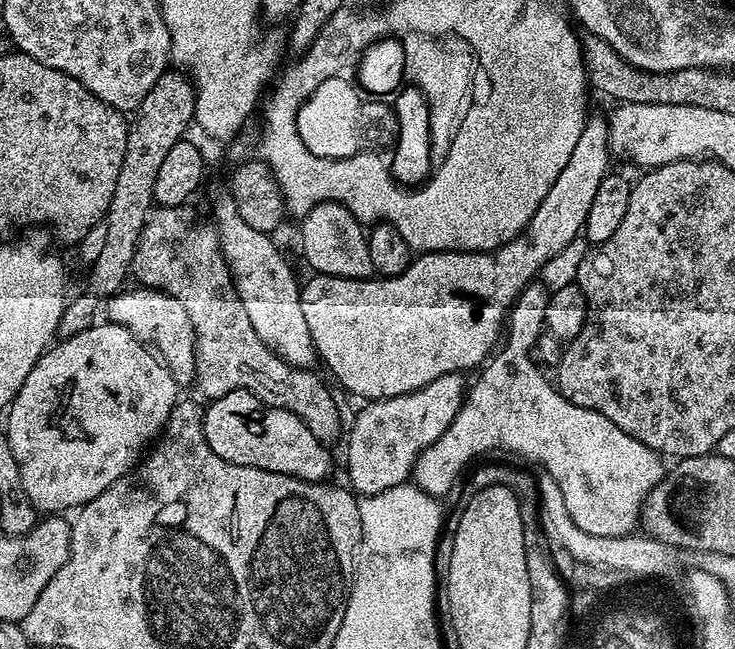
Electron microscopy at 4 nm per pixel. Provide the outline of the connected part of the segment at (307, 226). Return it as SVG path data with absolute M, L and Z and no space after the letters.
M334 202L316 204L301 224L304 225L300 228L300 248L313 273L355 280L366 280L373 275L365 225L354 219L347 206Z

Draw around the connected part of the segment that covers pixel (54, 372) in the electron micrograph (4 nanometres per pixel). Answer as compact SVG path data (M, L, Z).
M111 322L100 323L93 323L91 328L74 334L69 340L53 343L48 351L38 358L34 370L30 370L30 374L26 374L26 382L22 382L18 394L12 399L6 412L8 415L8 425L6 425L8 441L10 450L14 450L14 458L20 467L22 486L25 494L30 498L30 502L36 507L37 513L40 514L64 514L67 513L67 508L79 509L81 506L89 504L94 498L98 498L98 494L102 494L102 490L106 490L114 482L118 482L118 478L131 472L141 459L145 449L161 435L164 425L170 418L170 410L178 399L176 379L149 345L139 340L134 334L130 334L130 330L126 330L122 326Z

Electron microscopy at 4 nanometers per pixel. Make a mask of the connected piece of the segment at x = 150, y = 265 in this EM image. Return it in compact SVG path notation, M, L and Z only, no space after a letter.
M163 206L157 207L155 211L149 215L148 223L144 225L140 241L136 247L136 257L132 263L131 275L137 276L139 283L145 288L154 288L157 292L165 292L174 298L178 298L178 302L182 302L182 307L186 309L186 314L190 314L190 322L194 326L194 334L196 335L196 379L194 381L195 387L200 387L202 391L208 395L208 398L215 398L217 396L225 396L234 390L246 390L256 395L263 404L269 404L275 408L285 408L290 414L294 414L298 418L302 418L304 425L310 430L310 434L314 434L319 440L325 442L333 442L332 440L341 439L342 428L340 432L340 408L336 405L334 397L328 393L328 388L315 376L315 371L307 368L295 368L292 364L287 364L281 356L275 356L271 350L262 342L262 338L258 338L258 334L254 334L254 326L250 326L250 317L246 314L246 306L242 306L240 295L236 293L236 286L232 282L232 275L228 269L228 264L224 260L224 255L220 253L220 240L216 237L215 227L200 224L195 228L192 225L192 216L188 213L187 207L181 206L179 208L165 208Z

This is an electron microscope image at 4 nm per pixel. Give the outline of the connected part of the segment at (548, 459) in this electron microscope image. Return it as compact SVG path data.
M530 283L520 291L520 297L512 306L510 323L506 328L506 336L509 336L508 345L504 349L501 347L494 358L489 359L486 366L479 369L480 377L473 384L471 381L464 405L458 410L454 422L450 422L446 434L442 434L438 442L430 445L416 459L414 483L426 494L444 498L444 495L455 486L460 471L475 456L501 448L504 452L525 456L526 459L544 467L546 475L554 478L554 482L558 482L558 490L562 490L566 510L574 518L576 525L586 530L586 534L631 537L632 531L637 531L641 523L644 500L666 475L666 468L660 465L661 457L642 442L638 442L638 438L630 438L630 434L618 430L618 426L614 426L610 418L589 408L574 406L574 402L565 398L549 377L548 380L544 377L545 369L538 366L532 357L536 340L545 331L544 319L550 295L549 289L547 287L544 289L539 283Z

